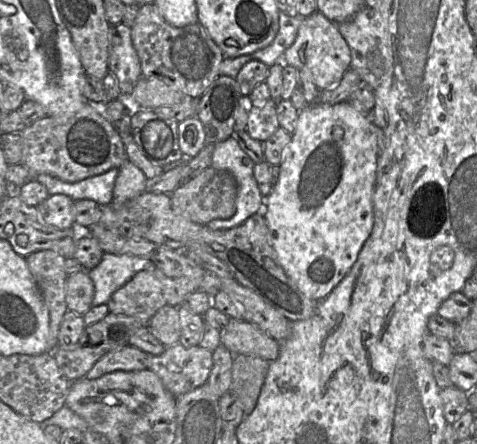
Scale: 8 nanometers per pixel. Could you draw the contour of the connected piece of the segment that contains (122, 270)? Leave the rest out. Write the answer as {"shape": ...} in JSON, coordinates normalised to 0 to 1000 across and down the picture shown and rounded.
{"shape":[[[218,570],[208,595],[184,610],[187,624],[197,640],[197,669],[193,689],[222,685],[233,664],[270,633],[287,613],[306,604],[319,604],[310,583],[277,572],[231,572]]]}

